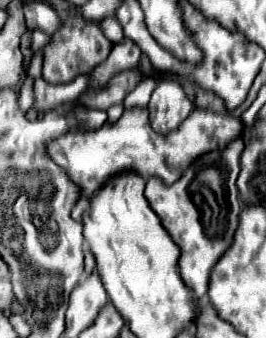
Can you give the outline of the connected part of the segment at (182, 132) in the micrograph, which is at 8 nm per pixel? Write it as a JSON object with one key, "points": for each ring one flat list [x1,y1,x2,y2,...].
{"points":[[127,108,117,122,105,122,97,130,85,130,83,126,75,124,71,132,47,144,47,156,51,156,51,160,55,160,55,164,59,164,69,174,69,178,83,188,81,198,87,198,95,190,99,190,105,180,127,170,135,170,143,178,159,176,165,184,173,184,181,176,181,172,193,162,193,158,209,150,223,148,231,138,239,134,239,130,239,118,195,108,175,132,163,136,153,132,147,108]]}

